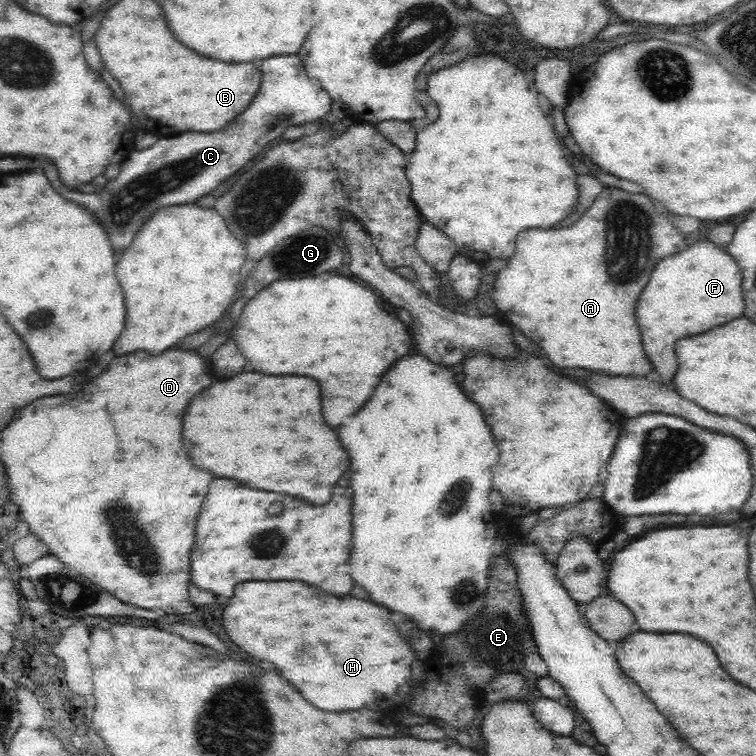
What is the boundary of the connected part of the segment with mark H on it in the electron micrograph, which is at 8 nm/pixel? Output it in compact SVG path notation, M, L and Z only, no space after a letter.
M240 582L222 612L222 624L232 642L254 658L272 662L306 700L324 712L390 708L400 704L412 686L414 654L398 636L390 612L372 602L358 598L340 600L304 582Z

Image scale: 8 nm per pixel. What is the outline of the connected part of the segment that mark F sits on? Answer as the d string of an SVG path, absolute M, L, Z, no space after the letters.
M704 240L692 244L690 248L682 250L680 254L670 254L654 268L648 286L640 294L640 300L636 306L636 320L640 324L646 356L650 358L650 362L654 362L654 368L666 380L670 380L674 376L674 370L676 370L674 344L678 338L706 332L706 330L712 330L716 326L722 326L724 322L730 322L732 318L744 316L746 304L744 304L742 282L744 282L744 274L740 274L740 266L736 266L736 260L718 244L704 242Z

